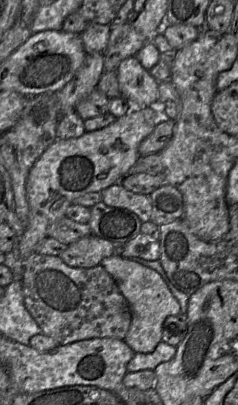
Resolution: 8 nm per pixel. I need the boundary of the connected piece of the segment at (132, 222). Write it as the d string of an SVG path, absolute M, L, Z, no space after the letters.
M100 201L90 207L91 216L88 225L92 234L109 240L114 244L125 244L141 233L142 221L133 212L107 206Z

